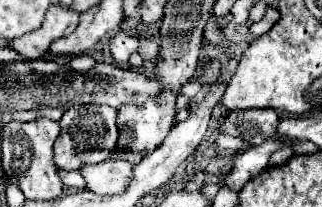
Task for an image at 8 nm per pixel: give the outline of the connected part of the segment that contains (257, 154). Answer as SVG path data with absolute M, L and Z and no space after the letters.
M265 140L259 146L251 146L247 148L243 154L235 156L235 164L233 164L233 172L225 178L227 186L233 190L241 190L251 178L255 178L257 174L261 174L267 164L269 164L269 156L275 150L281 150L285 144L277 144L277 140Z

